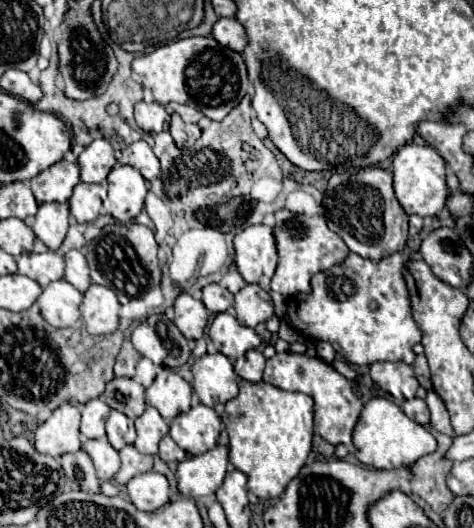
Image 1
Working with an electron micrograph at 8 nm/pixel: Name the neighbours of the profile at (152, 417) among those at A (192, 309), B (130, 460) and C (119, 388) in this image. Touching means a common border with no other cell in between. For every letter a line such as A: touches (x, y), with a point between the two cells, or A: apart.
A: apart
B: touches (141, 452)
C: touches (141, 413)

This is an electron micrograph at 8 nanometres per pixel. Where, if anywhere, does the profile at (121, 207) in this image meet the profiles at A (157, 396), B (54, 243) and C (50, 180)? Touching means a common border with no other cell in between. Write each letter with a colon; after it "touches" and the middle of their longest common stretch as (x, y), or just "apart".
A: apart
B: apart
C: apart

